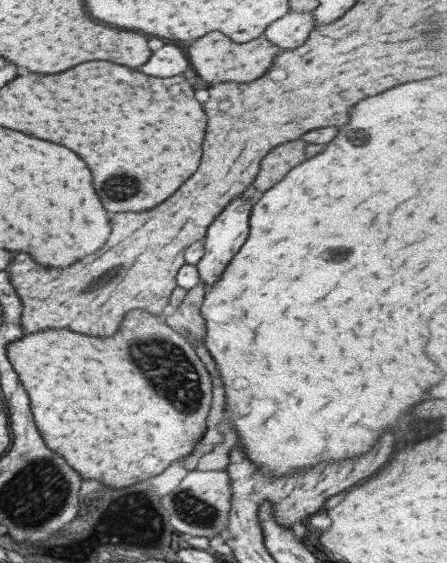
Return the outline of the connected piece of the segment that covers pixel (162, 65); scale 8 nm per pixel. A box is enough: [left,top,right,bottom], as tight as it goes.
[137,45,189,77]

